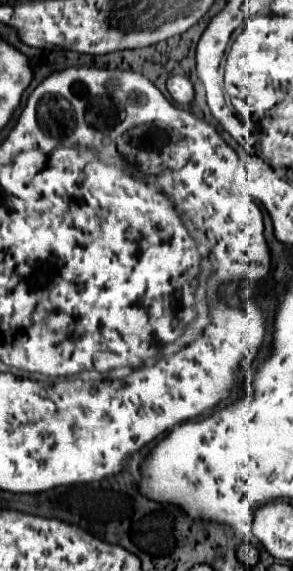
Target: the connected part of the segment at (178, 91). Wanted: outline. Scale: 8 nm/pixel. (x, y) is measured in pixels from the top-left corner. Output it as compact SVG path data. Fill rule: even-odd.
M170 76L166 82L166 88L178 104L190 104L194 98L192 82L186 76Z

